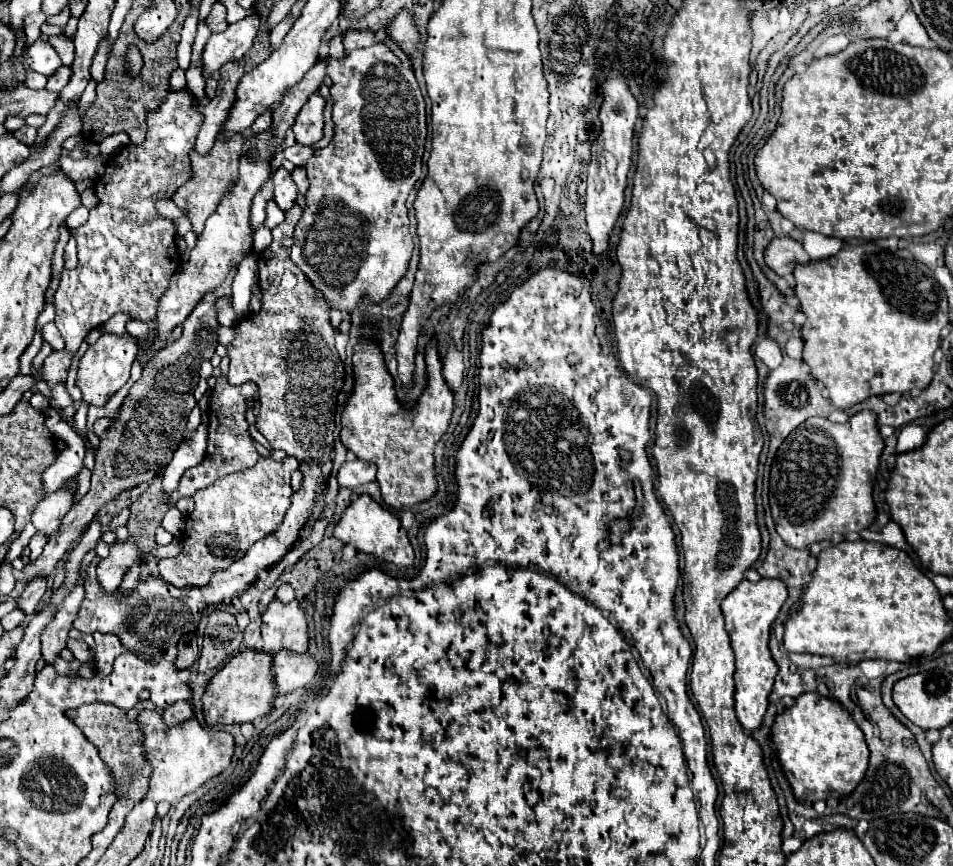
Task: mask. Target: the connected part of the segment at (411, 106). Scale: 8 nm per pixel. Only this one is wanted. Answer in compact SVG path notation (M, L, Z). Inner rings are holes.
M350 28L342 36L342 42L344 58L326 60L326 70L332 78L334 138L326 148L314 150L314 156L306 164L310 188L306 192L304 214L296 224L290 258L330 306L348 314L360 304L362 296L374 302L386 300L406 274L414 250L406 198L422 174L426 110L412 68L384 42L378 42L372 30Z

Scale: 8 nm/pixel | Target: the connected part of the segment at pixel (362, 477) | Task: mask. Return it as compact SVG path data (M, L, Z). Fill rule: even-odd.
M352 460L352 462L344 462L336 474L338 484L346 486L346 488L356 488L360 484L368 484L376 480L376 468L370 462L364 460Z

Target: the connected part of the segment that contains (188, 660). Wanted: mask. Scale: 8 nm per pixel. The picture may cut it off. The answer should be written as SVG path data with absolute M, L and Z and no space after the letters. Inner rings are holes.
M186 634L182 636L182 640L178 642L178 658L176 658L176 668L184 670L184 668L192 668L194 662L198 658L198 646L196 646L196 634Z

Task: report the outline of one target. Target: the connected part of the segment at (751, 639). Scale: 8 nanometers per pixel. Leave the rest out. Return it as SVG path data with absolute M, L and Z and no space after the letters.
M760 578L758 582L742 580L724 600L722 614L726 622L726 632L730 634L730 644L736 654L736 690L734 690L734 710L742 726L746 730L756 730L762 724L762 718L768 708L768 696L774 686L774 676L778 674L778 666L770 656L768 640L770 640L770 624L776 620L784 600L788 598L786 584L778 578Z

